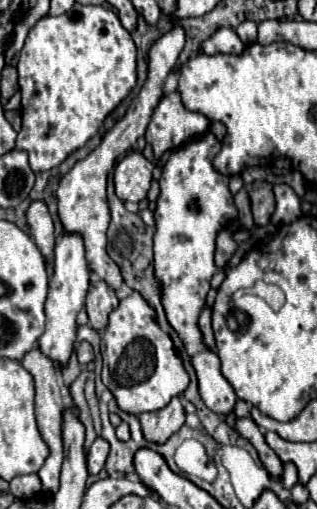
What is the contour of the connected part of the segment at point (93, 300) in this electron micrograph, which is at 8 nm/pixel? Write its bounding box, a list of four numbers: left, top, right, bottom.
[87,281,115,331]

